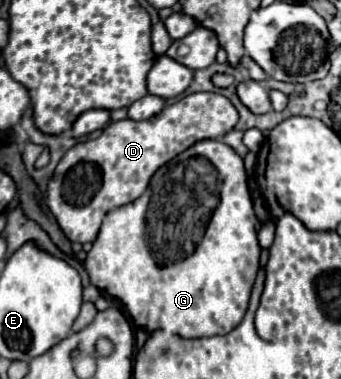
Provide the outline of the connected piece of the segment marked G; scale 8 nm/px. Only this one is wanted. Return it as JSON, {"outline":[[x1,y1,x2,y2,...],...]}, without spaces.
{"outline":[[203,140,191,146,189,150,185,150,183,154,179,154,169,166,175,166,175,170,207,170,207,162,215,166,215,178,219,178,219,206,215,208,215,214,211,216,211,222,207,224,207,234,203,236,203,242,199,242,193,254,189,254,181,262,160,266,156,258,147,250,145,216,149,200,151,200,151,188,148,188,135,202,115,208,105,216,99,236,93,242,91,252,87,254,85,268,89,272,91,284,119,298,125,304,127,312,131,314,133,322,137,326,147,328,149,334,157,328,163,328,183,338,221,336,221,334,229,334,247,312,251,288,255,282,255,274,259,270,261,246,257,240,257,230,255,230,257,218,253,212,253,200,251,200,249,186,247,186,243,158,231,146,219,140]]}

